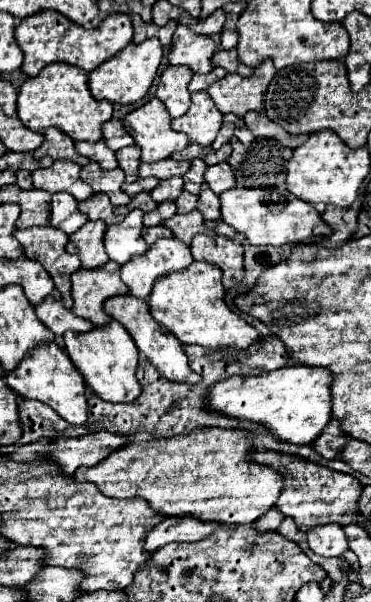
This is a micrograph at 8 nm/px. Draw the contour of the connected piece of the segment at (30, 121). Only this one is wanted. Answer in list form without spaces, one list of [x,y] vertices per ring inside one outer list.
[[[50,63],[40,75],[22,83],[18,91],[18,117],[32,131],[58,127],[74,141],[98,141],[102,139],[102,123],[112,117],[112,103],[92,97],[84,69],[70,63]]]

